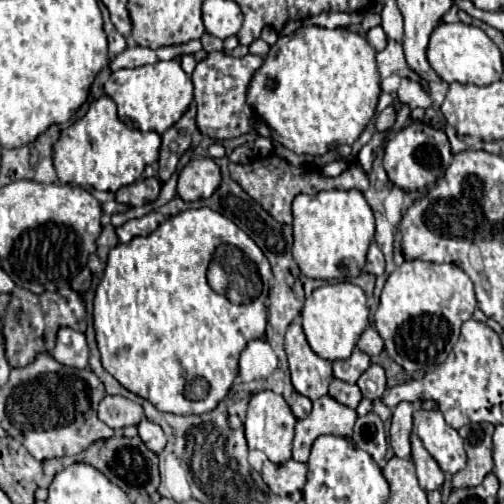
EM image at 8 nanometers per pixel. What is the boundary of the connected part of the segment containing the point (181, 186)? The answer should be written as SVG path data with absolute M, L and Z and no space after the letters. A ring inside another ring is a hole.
M193 158L181 172L177 180L177 196L185 202L209 198L219 186L221 172L213 158Z

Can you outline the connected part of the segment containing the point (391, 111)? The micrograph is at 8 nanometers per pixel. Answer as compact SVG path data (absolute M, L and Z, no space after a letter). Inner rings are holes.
M387 106L375 120L375 128L377 132L387 132L395 122L395 108L393 106Z

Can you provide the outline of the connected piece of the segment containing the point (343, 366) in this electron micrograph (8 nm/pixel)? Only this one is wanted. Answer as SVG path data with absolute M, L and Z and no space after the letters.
M355 348L349 360L335 360L333 362L333 376L343 382L355 384L359 380L359 376L369 368L369 364L371 364L369 356L365 352L361 352L359 348Z

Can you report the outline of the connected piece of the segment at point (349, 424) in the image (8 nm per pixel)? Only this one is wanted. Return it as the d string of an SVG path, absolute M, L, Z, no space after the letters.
M323 396L313 402L313 410L305 420L297 420L295 424L295 440L293 440L293 458L299 462L307 462L311 444L321 434L339 434L351 436L357 420L357 412L331 396Z

